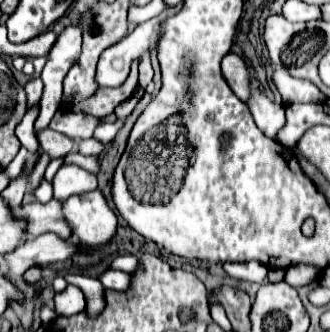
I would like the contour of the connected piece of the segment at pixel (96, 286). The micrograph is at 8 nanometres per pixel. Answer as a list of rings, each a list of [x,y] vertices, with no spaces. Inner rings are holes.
[[[67,274],[65,280],[83,290],[83,294],[85,294],[85,314],[97,316],[105,308],[105,286],[99,280],[83,276],[83,274]]]

